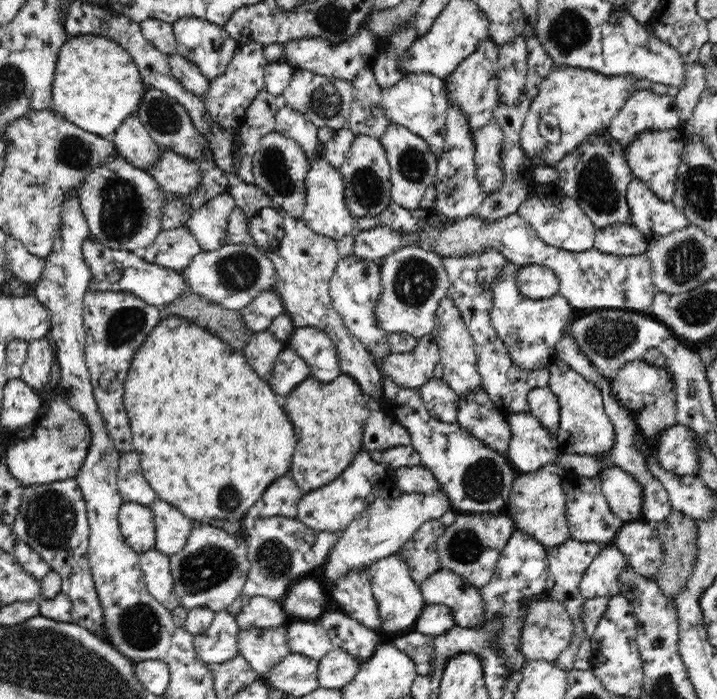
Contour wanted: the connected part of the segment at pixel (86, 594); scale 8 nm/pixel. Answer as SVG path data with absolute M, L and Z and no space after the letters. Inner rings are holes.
M75 478L25 487L19 513L11 526L17 540L29 544L61 578L61 592L72 601L71 622L110 643L106 621L88 559L89 520L82 491Z

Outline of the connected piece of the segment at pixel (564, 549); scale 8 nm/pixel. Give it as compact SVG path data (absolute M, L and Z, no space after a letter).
M568 539L566 542L555 547L547 549L548 554L548 582L545 594L560 601L571 616L571 621L574 626L582 626L582 617L580 617L580 608L587 599L582 596L579 591L579 584L583 574L586 572L588 565L590 565L596 556L599 556L603 549L602 544L594 542L580 542L574 539Z

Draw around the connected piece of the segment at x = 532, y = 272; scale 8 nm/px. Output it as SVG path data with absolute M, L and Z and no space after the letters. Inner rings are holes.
M528 265L520 268L517 288L525 298L531 300L544 300L559 295L558 278L544 265Z

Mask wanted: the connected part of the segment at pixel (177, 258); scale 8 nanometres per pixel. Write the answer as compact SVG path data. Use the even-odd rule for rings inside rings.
M182 225L160 231L154 242L140 253L141 257L150 264L182 272L191 260L201 253L201 248L190 229Z

